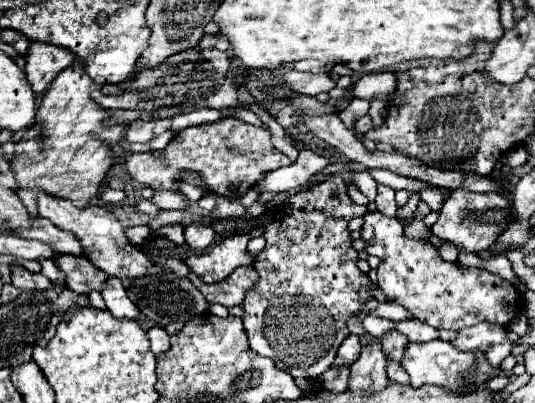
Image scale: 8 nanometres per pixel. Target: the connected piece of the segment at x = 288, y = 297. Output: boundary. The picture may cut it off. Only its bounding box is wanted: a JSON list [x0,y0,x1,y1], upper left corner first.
[242,175,372,383]

